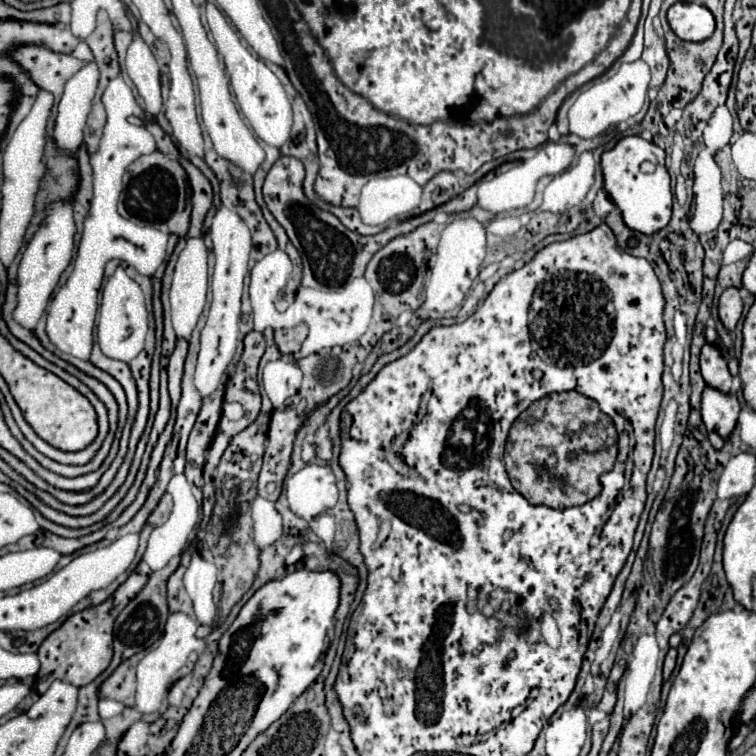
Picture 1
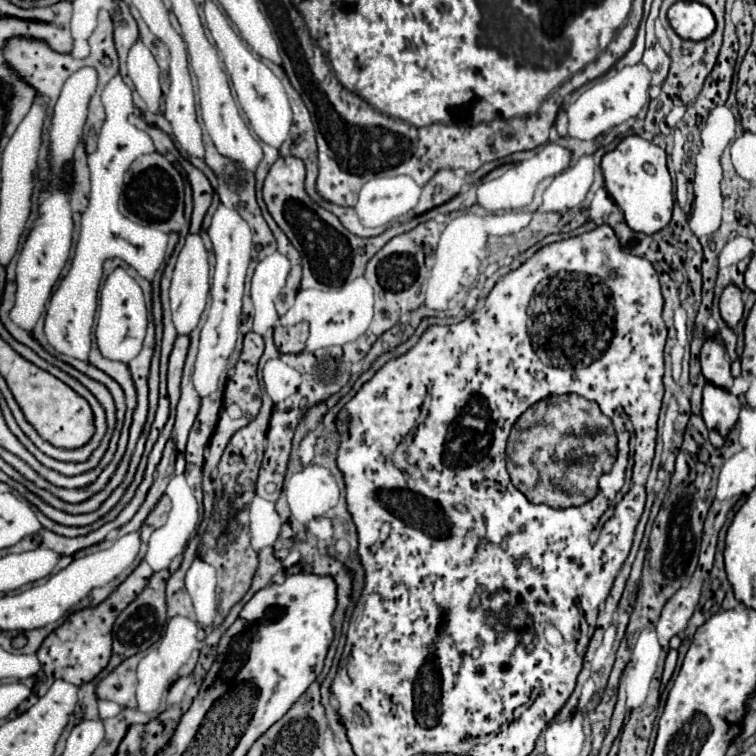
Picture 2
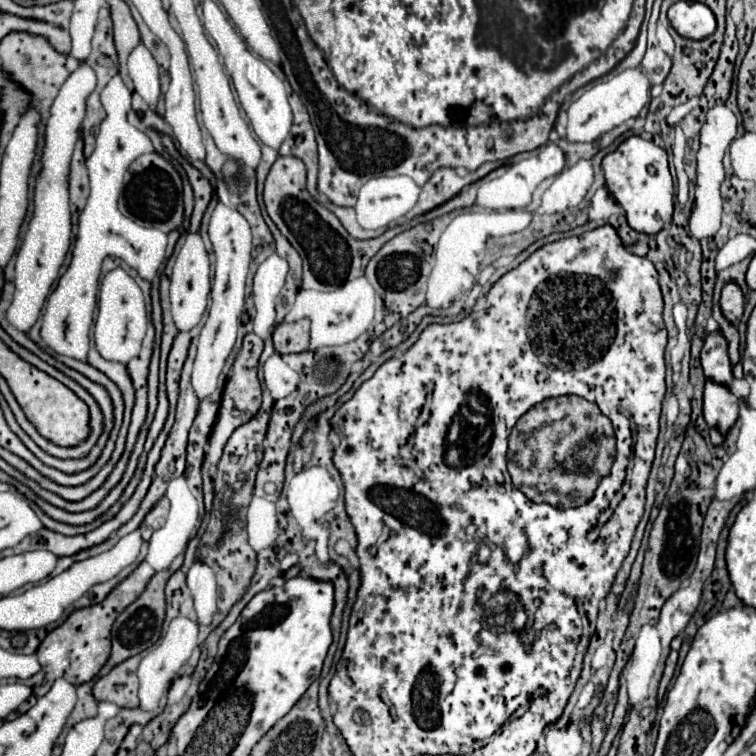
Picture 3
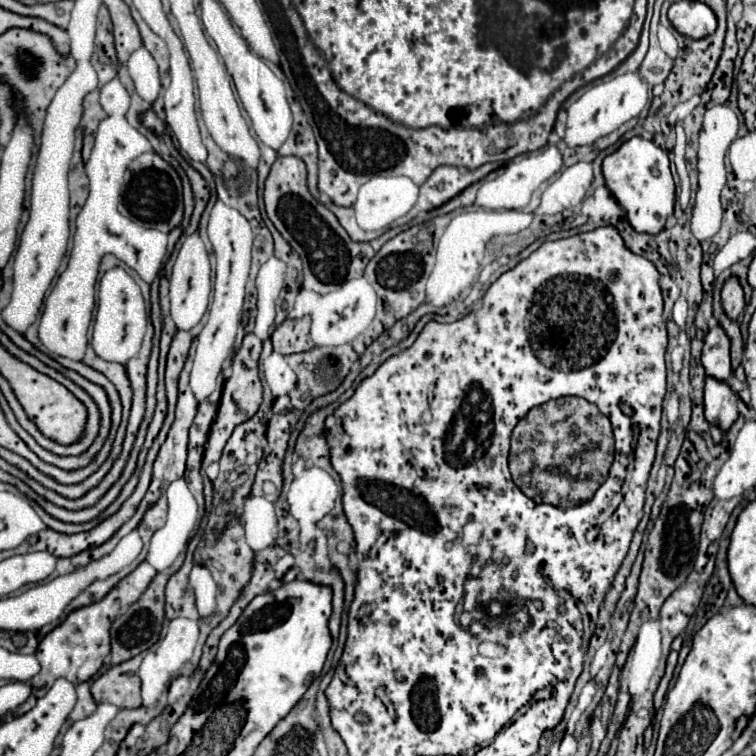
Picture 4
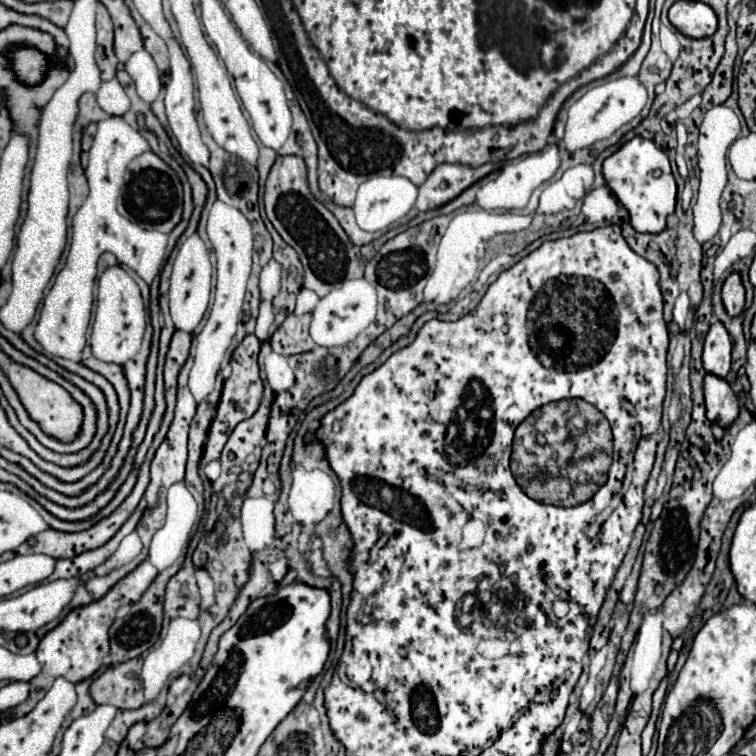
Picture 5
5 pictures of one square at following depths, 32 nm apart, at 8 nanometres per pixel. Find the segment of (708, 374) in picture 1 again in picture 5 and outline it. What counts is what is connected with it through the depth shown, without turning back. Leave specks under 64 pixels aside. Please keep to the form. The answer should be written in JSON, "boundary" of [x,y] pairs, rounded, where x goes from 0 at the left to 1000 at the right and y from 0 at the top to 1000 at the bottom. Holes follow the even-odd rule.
{"boundary":[[[950,423],[947,429],[939,431],[931,450],[929,479],[934,492],[960,500],[966,492],[966,463],[968,463],[968,447],[963,444],[958,429]]]}

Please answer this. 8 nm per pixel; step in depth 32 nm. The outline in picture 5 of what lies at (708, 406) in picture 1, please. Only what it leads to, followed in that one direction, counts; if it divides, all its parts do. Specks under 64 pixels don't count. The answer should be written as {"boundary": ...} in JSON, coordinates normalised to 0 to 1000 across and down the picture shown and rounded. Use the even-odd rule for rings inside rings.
{"boundary":[[[934,495],[931,526],[934,526],[934,550],[939,558],[947,558],[955,566],[963,566],[974,556],[976,526],[958,500],[947,495]]]}

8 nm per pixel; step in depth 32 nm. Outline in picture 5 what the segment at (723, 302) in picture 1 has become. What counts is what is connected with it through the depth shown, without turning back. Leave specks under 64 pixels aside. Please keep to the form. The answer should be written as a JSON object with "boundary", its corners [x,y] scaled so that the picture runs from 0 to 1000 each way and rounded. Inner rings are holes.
{"boundary":[[[968,360],[955,378],[955,399],[960,413],[966,418],[976,418],[984,410],[984,394],[987,394],[987,384],[981,376],[981,365],[979,360]]]}

